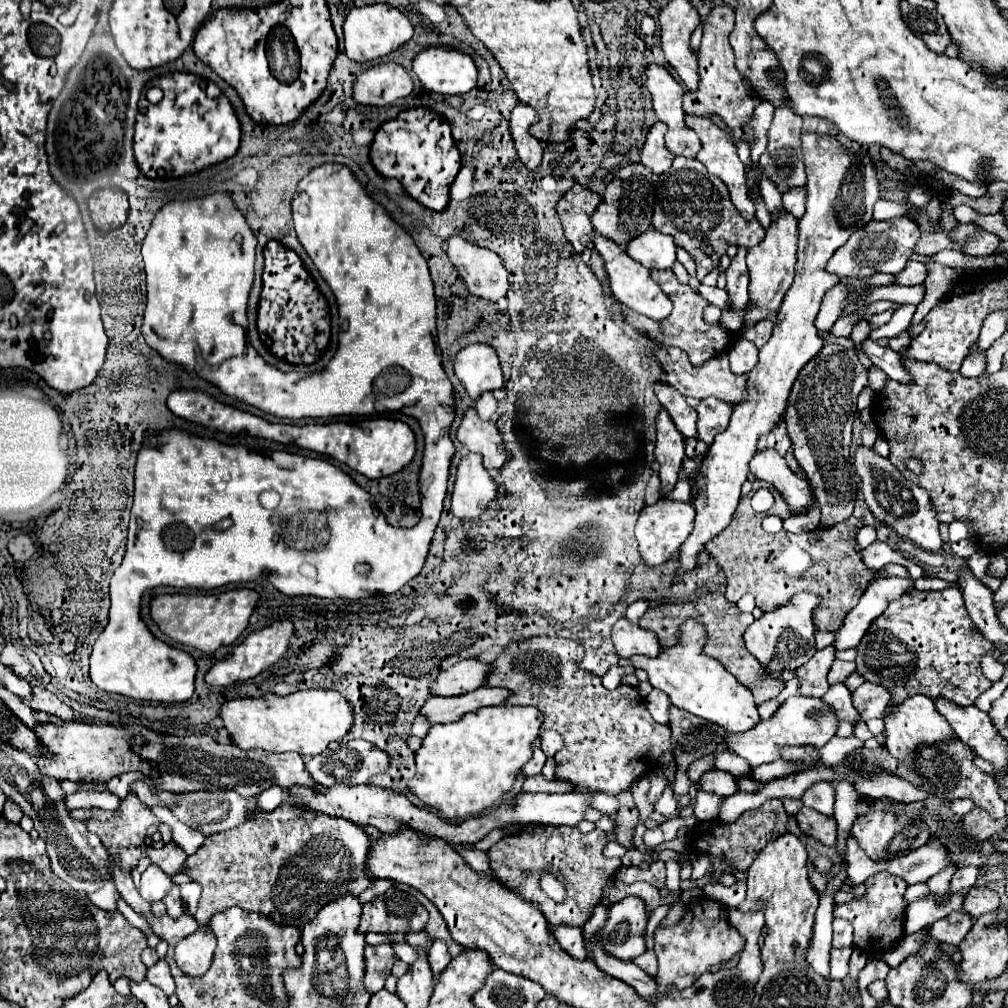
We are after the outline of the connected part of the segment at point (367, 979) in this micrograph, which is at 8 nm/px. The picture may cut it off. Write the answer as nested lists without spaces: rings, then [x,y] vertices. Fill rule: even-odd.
[[[367,945],[363,951],[363,957],[365,957],[363,987],[369,995],[375,995],[377,991],[383,989],[385,979],[391,975],[395,953],[391,945],[377,945],[377,947]]]

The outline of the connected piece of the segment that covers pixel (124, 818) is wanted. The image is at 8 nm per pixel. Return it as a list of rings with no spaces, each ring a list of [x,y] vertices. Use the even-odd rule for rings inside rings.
[[[129,793],[121,807],[117,809],[121,813],[119,819],[109,819],[109,821],[99,821],[99,819],[89,819],[87,821],[87,827],[89,831],[97,833],[105,845],[105,849],[111,853],[111,855],[117,855],[117,859],[121,859],[121,867],[123,871],[131,871],[131,867],[137,865],[137,861],[143,857],[145,853],[145,845],[143,845],[143,839],[145,839],[145,831],[147,827],[153,827],[153,825],[159,825],[159,819],[153,817],[153,813],[147,809],[147,805],[143,805],[135,793]]]

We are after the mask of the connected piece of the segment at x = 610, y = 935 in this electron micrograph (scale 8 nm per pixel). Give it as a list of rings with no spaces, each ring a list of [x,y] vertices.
[[[629,895],[607,907],[607,921],[595,933],[595,943],[615,959],[631,961],[645,951],[645,903]]]

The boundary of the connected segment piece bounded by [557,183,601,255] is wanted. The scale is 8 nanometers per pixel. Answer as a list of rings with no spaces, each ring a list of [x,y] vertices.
[[[577,183],[557,203],[557,213],[561,217],[565,235],[575,247],[575,251],[579,251],[579,255],[591,241],[591,235],[593,235],[591,215],[597,209],[599,201],[601,197],[597,193]]]

